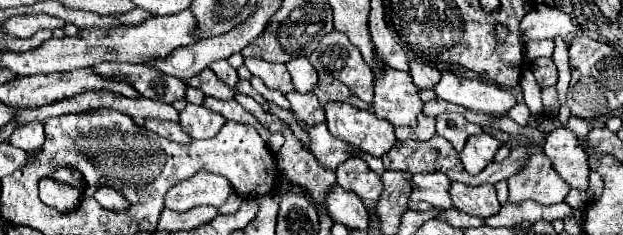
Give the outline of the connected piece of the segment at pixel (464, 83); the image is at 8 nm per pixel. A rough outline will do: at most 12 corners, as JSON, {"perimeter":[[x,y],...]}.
{"perimeter":[[442,74],[434,92],[476,114],[504,116],[512,92],[482,80]]}

